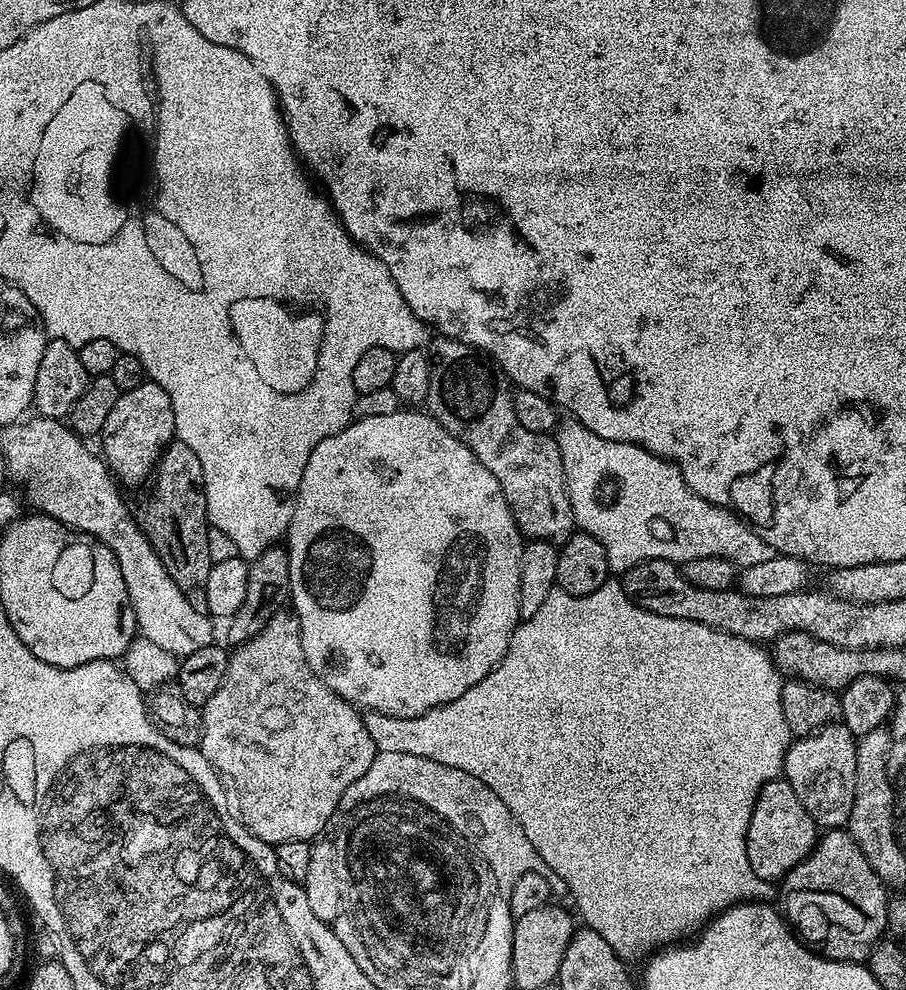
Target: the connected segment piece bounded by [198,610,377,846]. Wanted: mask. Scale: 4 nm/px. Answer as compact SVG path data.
M288 610L276 612L270 618L270 622L254 638L250 638L245 644L235 645L231 649L228 657L228 669L226 678L218 690L214 690L214 695L202 705L201 716L201 736L199 740L200 753L210 761L213 768L220 773L221 777L230 785L234 793L234 808L240 818L240 823L262 842L270 845L281 844L282 842L298 842L306 840L315 841L316 836L328 824L328 819L336 812L336 804L343 801L344 792L347 788L345 783L339 782L342 774L341 770L354 770L361 772L370 768L370 762L374 762L376 757L376 747L374 738L370 738L370 733L366 731L364 717L358 711L355 704L348 703L338 694L334 694L326 687L320 675L306 662L306 654L302 654L302 634L300 633L300 619Z

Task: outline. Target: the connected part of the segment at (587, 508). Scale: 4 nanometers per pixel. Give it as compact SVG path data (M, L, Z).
M564 418L554 429L556 444L562 454L562 466L568 483L568 497L572 503L575 527L602 542L613 573L623 574L644 560L683 562L694 558L726 558L740 568L770 562L772 547L762 542L752 525L737 516L731 508L723 508L703 500L684 480L679 468L670 461L647 452L639 444L607 440L575 418Z

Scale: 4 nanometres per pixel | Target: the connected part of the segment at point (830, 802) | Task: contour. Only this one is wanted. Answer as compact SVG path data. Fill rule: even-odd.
M842 722L818 730L812 736L793 739L784 759L783 779L794 786L798 802L824 830L840 830L847 825L854 806L854 774L856 773L857 737Z

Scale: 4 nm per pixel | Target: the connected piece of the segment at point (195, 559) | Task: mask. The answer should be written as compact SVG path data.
M173 439L160 457L151 484L152 493L145 498L140 509L135 509L136 525L144 531L158 558L162 558L162 566L166 566L170 578L174 578L178 590L186 594L186 602L190 602L194 610L207 613L206 578L210 578L214 555L208 541L210 525L206 514L202 462L198 462L194 450L190 450L186 442Z

